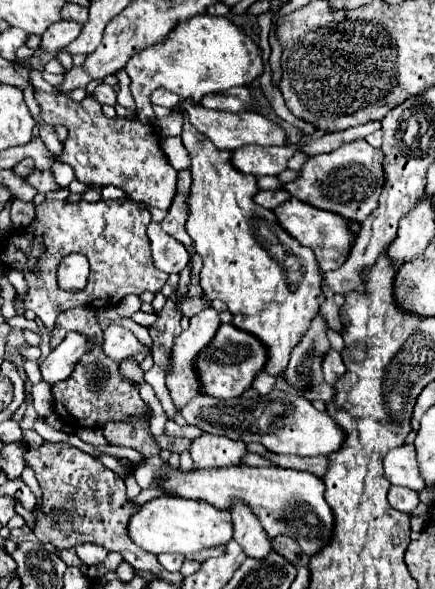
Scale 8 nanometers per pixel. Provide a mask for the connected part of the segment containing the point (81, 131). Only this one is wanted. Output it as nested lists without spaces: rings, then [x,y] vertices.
[[[35,90],[35,100],[41,108],[41,118],[47,124],[65,124],[69,128],[69,138],[63,144],[61,160],[71,164],[79,182],[87,186],[117,186],[131,200],[167,210],[175,196],[177,170],[167,162],[159,134],[153,124],[143,124],[139,118],[107,118],[101,104],[87,96],[81,102],[73,102],[65,94],[47,94]]]

